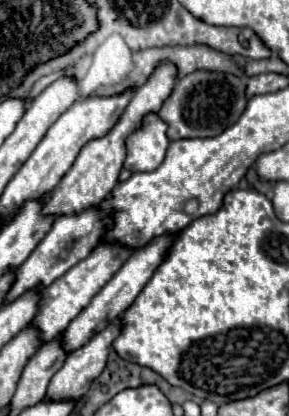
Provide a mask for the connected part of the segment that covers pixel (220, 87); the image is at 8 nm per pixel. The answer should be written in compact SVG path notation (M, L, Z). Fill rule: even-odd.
M196 70L178 80L170 98L162 104L158 116L168 124L168 138L212 138L222 134L230 124L236 124L246 110L246 80L218 70ZM192 94L192 120L186 118L186 104Z

